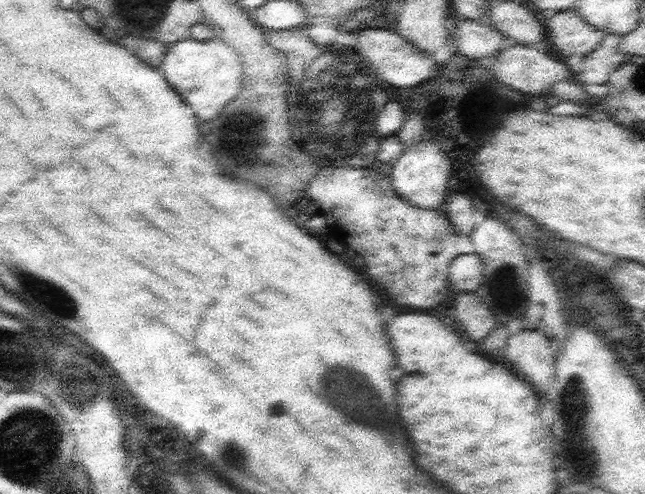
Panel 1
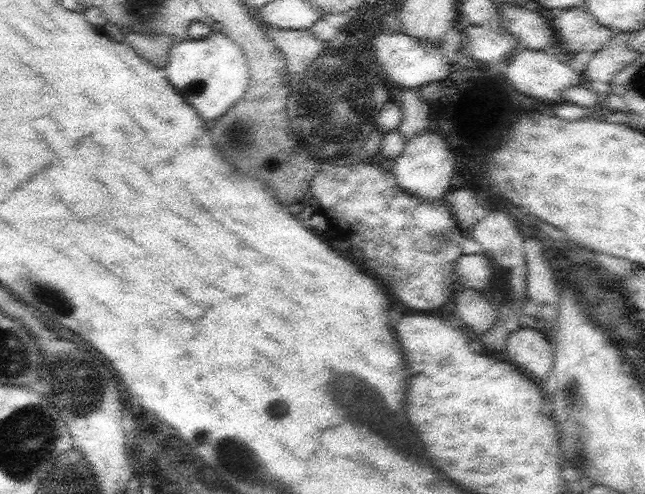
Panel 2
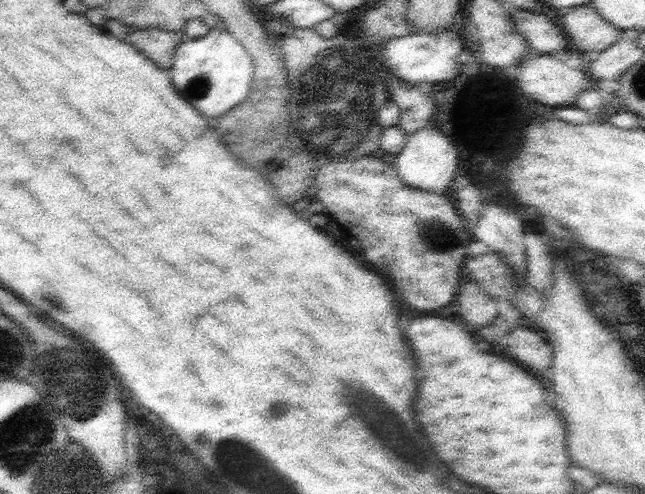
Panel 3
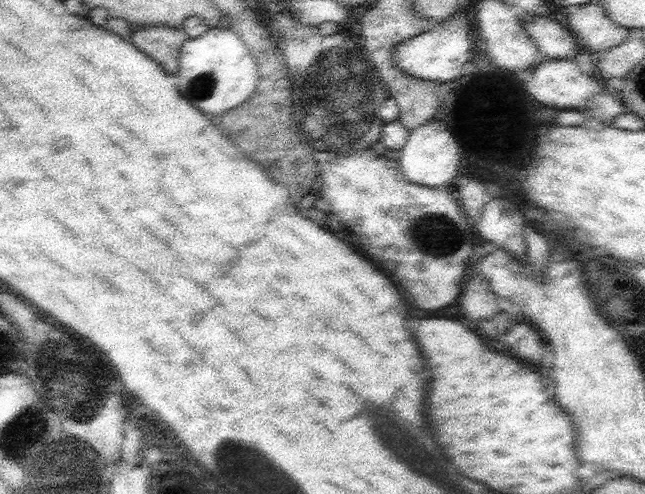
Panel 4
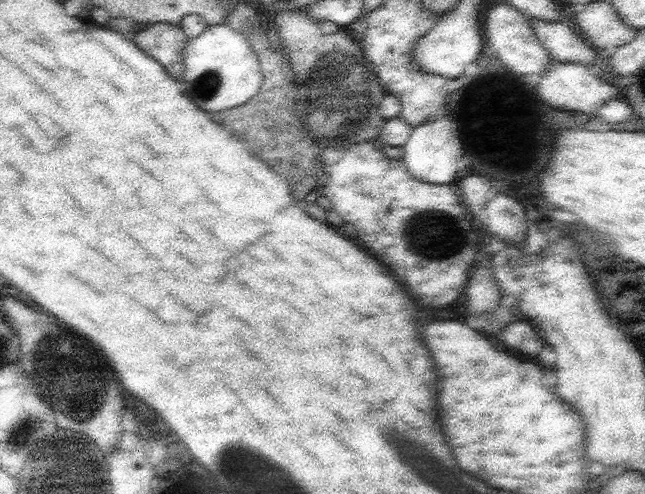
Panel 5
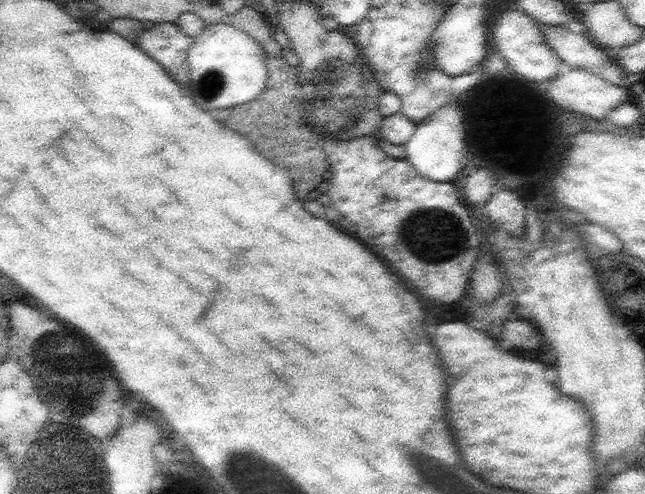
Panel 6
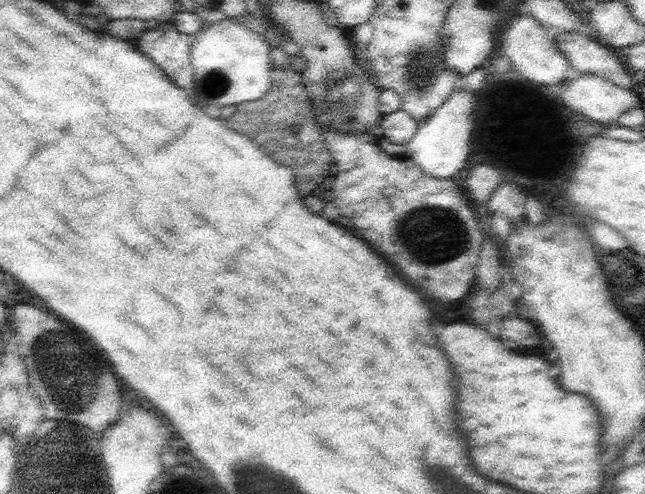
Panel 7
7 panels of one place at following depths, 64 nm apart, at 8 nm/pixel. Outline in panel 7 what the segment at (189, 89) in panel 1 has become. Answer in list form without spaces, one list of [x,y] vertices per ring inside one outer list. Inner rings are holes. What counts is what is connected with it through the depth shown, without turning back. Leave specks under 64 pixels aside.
[[[223,18],[211,26],[205,26],[197,42],[191,50],[191,68],[195,72],[195,96],[197,104],[215,104],[219,108],[229,104],[241,104],[241,102],[255,102],[261,100],[267,92],[271,92],[273,84],[273,48],[267,44],[265,34],[255,34],[247,26],[235,22],[233,18]]]

